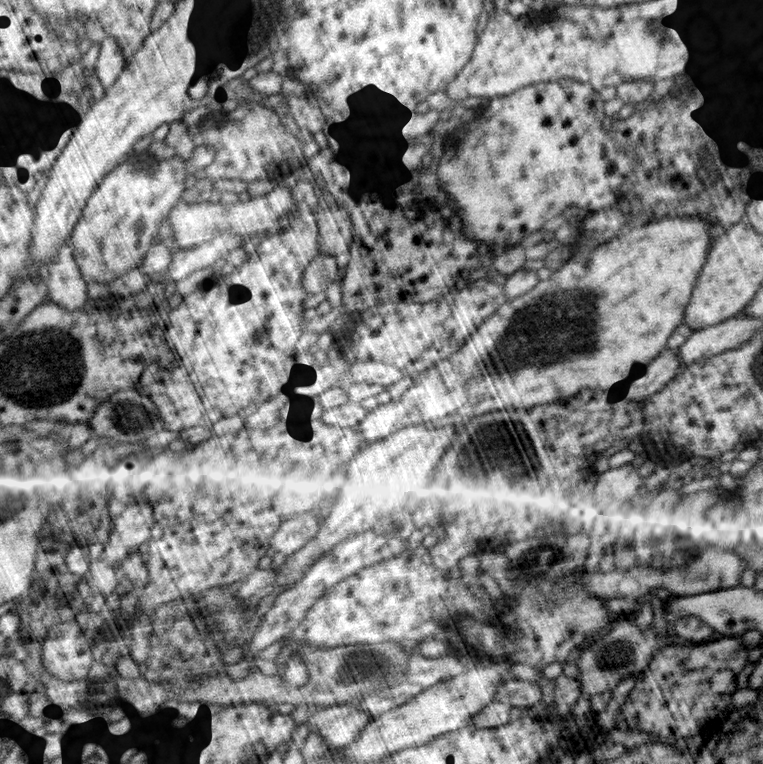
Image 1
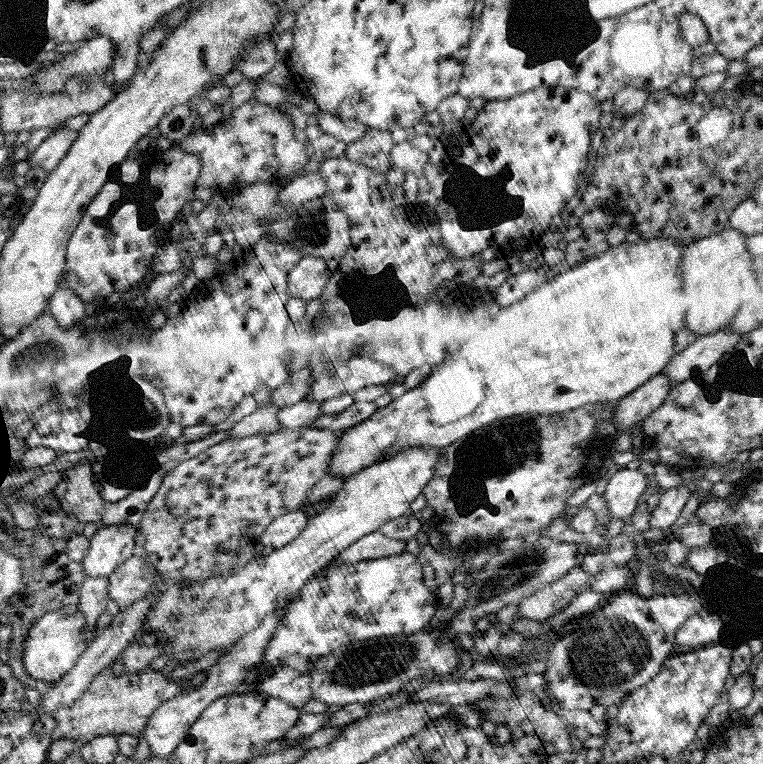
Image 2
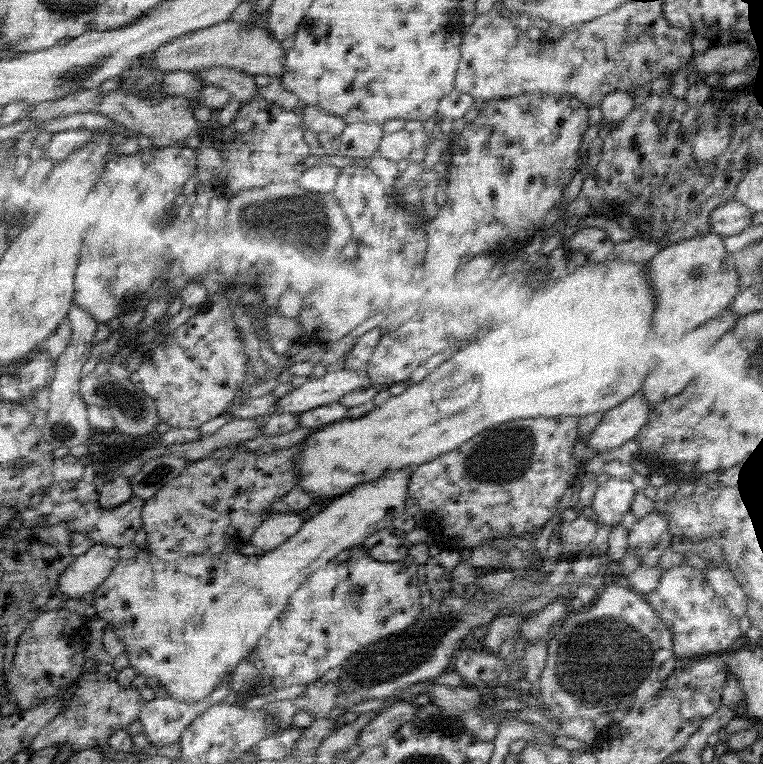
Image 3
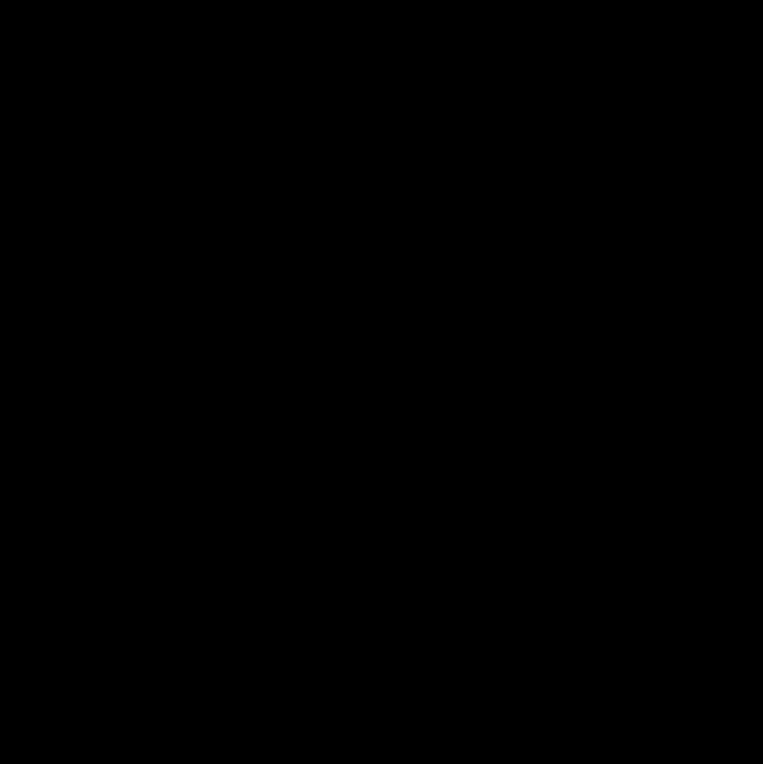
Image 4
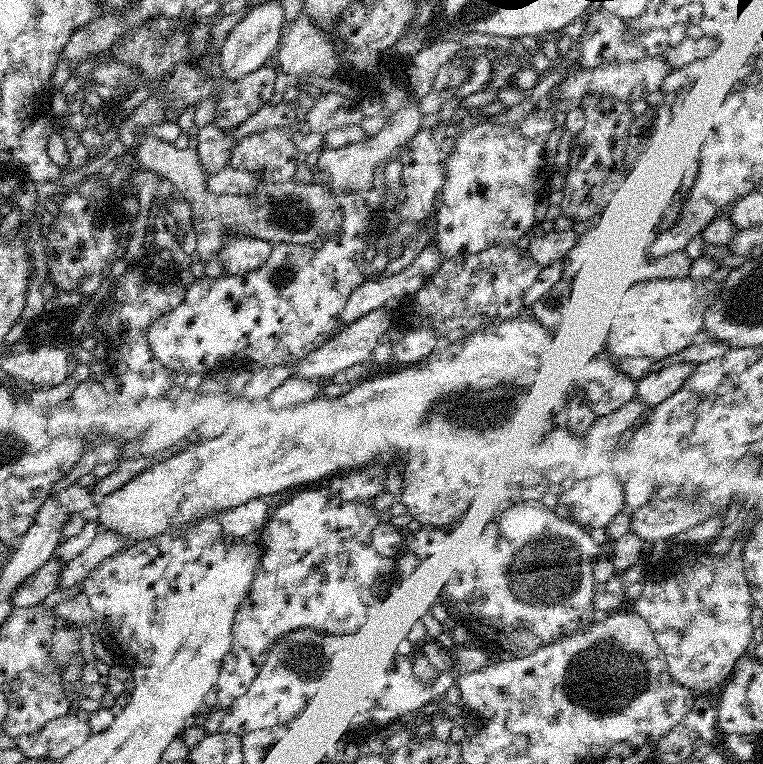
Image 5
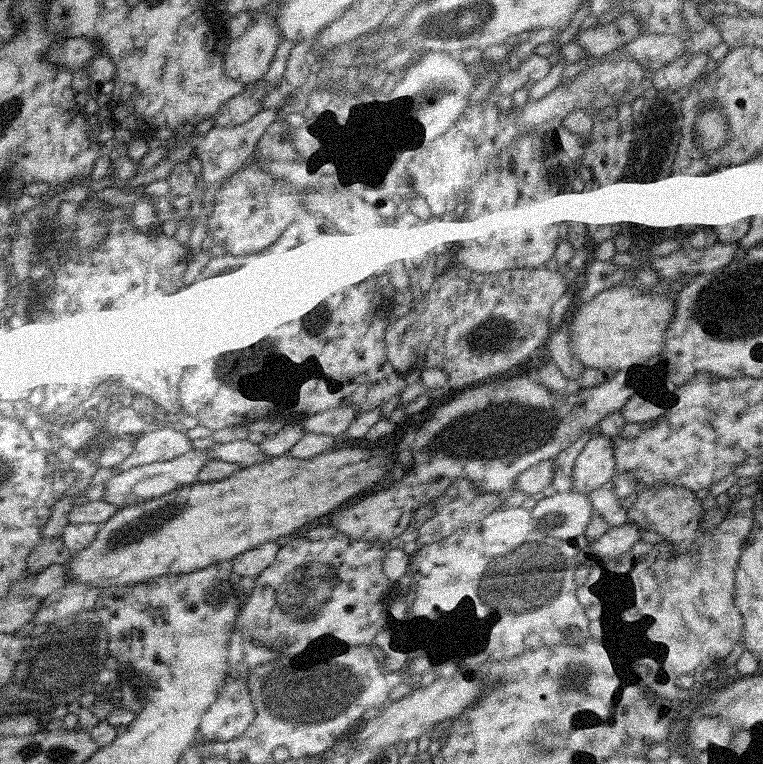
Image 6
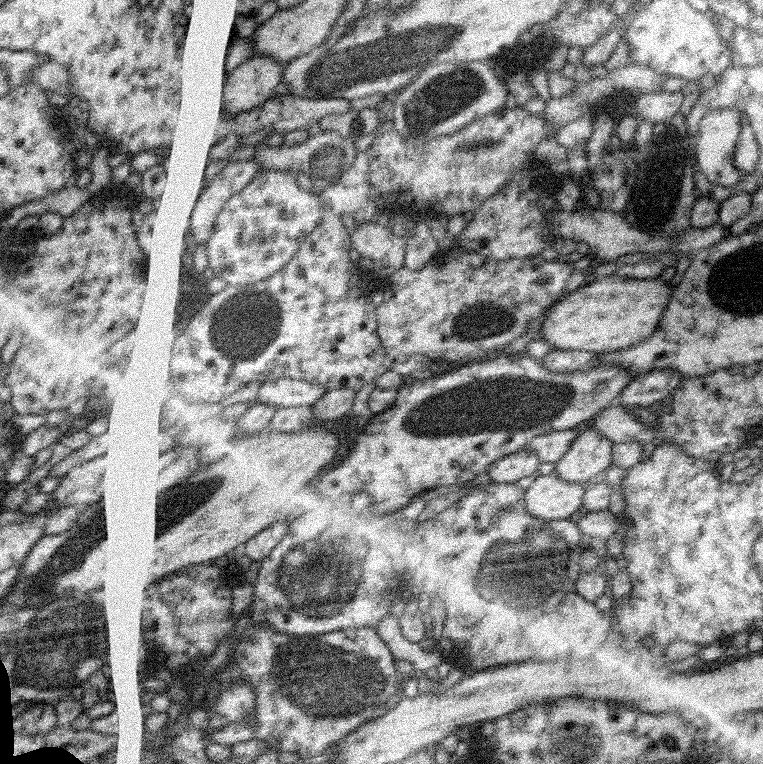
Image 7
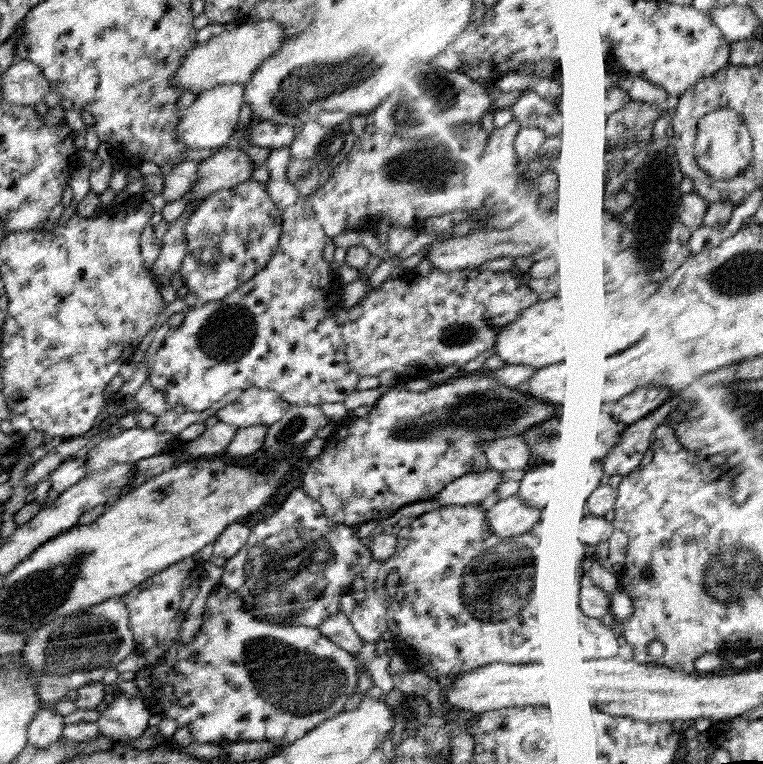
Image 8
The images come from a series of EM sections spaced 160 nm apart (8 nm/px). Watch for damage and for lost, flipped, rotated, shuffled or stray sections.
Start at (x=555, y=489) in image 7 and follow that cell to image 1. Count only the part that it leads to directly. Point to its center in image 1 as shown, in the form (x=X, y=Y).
(x=615, y=487)

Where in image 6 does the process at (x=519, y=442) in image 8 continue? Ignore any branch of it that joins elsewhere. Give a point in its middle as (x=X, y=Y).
(x=564, y=469)

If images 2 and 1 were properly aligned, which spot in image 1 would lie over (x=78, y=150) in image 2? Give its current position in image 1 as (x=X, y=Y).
(x=76, y=148)

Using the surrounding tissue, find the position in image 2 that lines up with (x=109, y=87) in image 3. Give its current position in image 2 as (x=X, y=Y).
(x=110, y=91)

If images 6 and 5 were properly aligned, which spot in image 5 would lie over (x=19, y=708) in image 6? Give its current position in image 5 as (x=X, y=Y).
(x=21, y=694)

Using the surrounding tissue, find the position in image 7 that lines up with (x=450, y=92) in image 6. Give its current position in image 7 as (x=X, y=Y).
(x=460, y=96)

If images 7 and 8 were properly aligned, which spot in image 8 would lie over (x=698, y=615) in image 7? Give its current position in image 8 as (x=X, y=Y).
(x=702, y=622)

